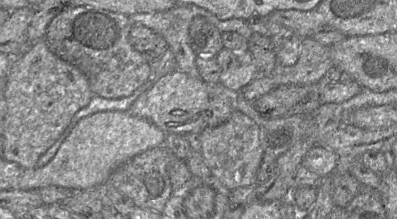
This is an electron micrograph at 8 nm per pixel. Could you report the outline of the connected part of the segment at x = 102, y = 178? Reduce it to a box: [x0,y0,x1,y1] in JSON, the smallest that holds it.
[17,111,166,190]

